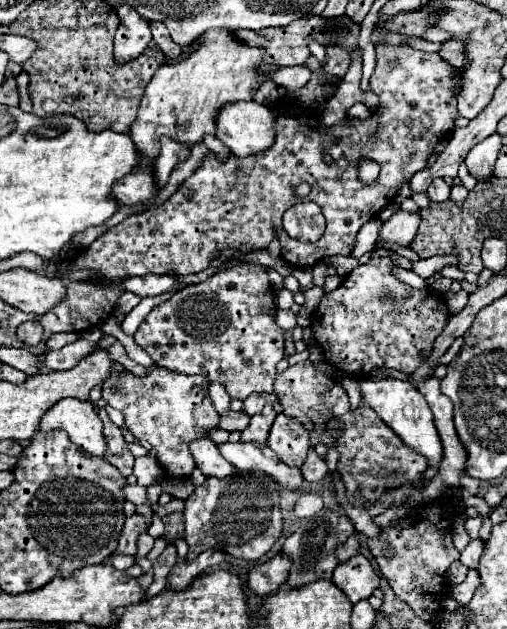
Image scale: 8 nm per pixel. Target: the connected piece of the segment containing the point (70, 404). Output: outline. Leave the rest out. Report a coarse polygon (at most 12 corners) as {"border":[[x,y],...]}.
{"border":[[66,398],[42,416],[40,432],[66,430],[104,456],[102,420],[88,400]]}

